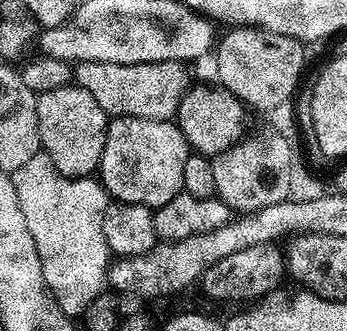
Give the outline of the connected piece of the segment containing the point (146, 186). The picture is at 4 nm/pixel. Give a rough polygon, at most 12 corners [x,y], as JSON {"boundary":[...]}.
{"boundary":[[117,116],[98,179],[112,201],[160,208],[183,191],[178,123]]}

